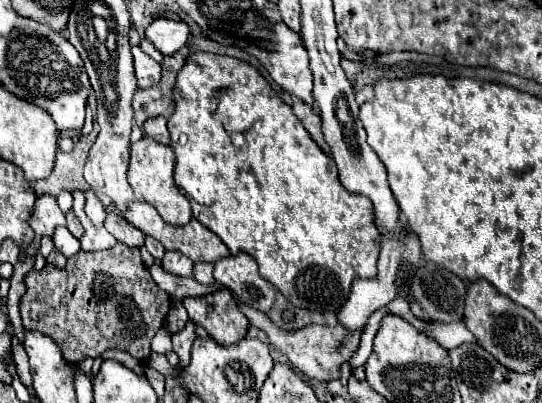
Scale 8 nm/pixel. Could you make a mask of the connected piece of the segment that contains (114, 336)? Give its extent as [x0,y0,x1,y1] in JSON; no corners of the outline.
[20,243,170,363]

